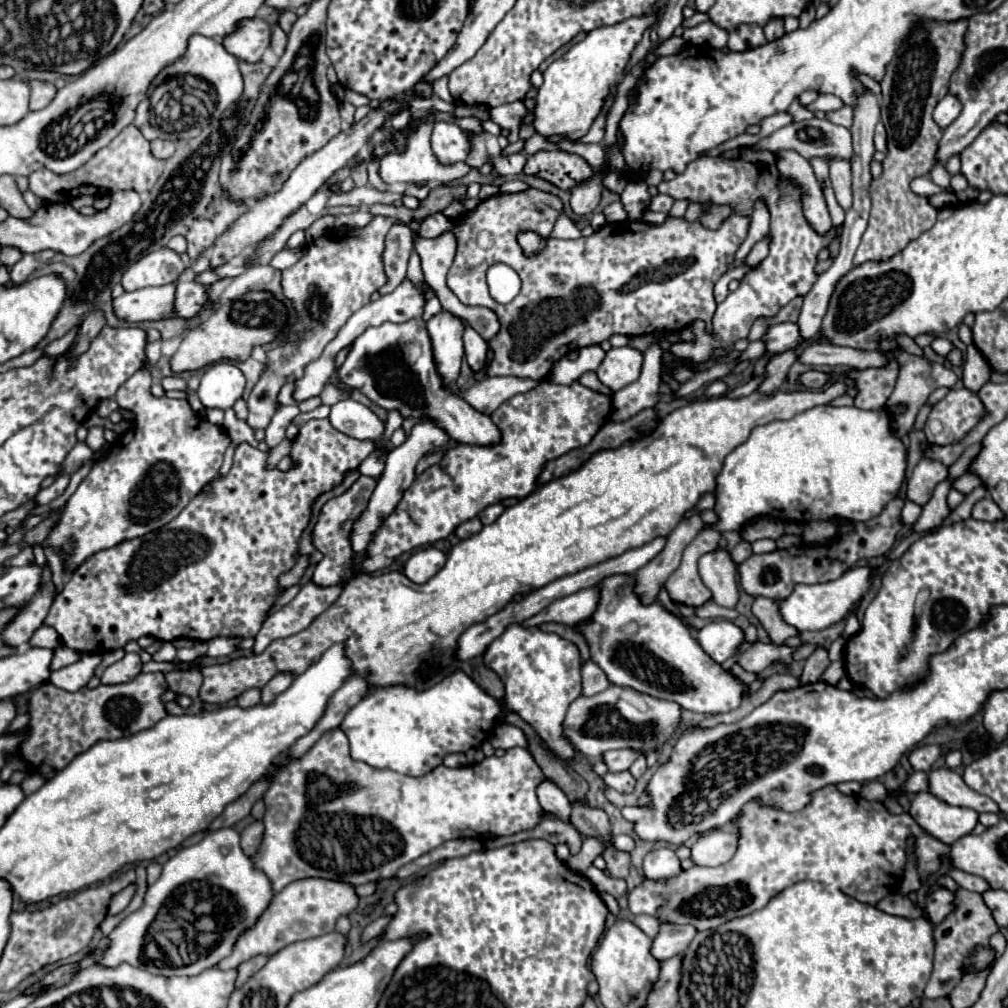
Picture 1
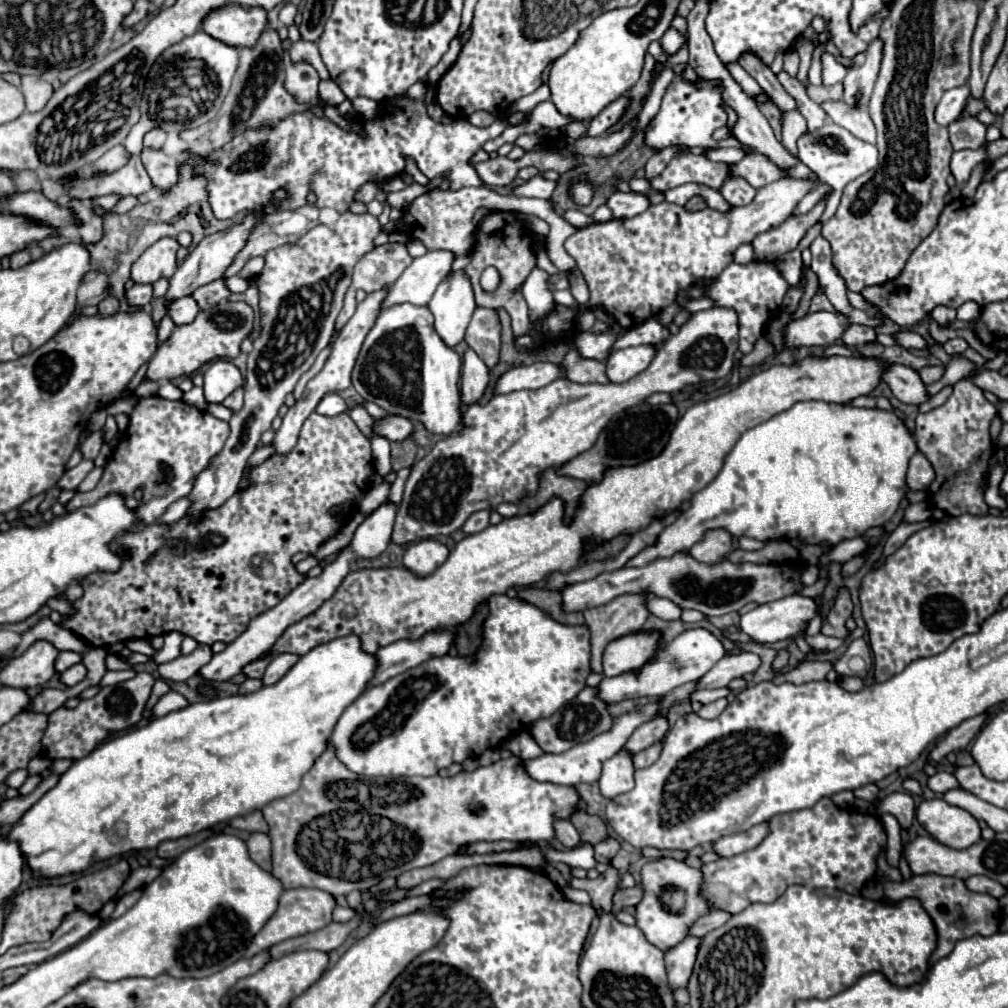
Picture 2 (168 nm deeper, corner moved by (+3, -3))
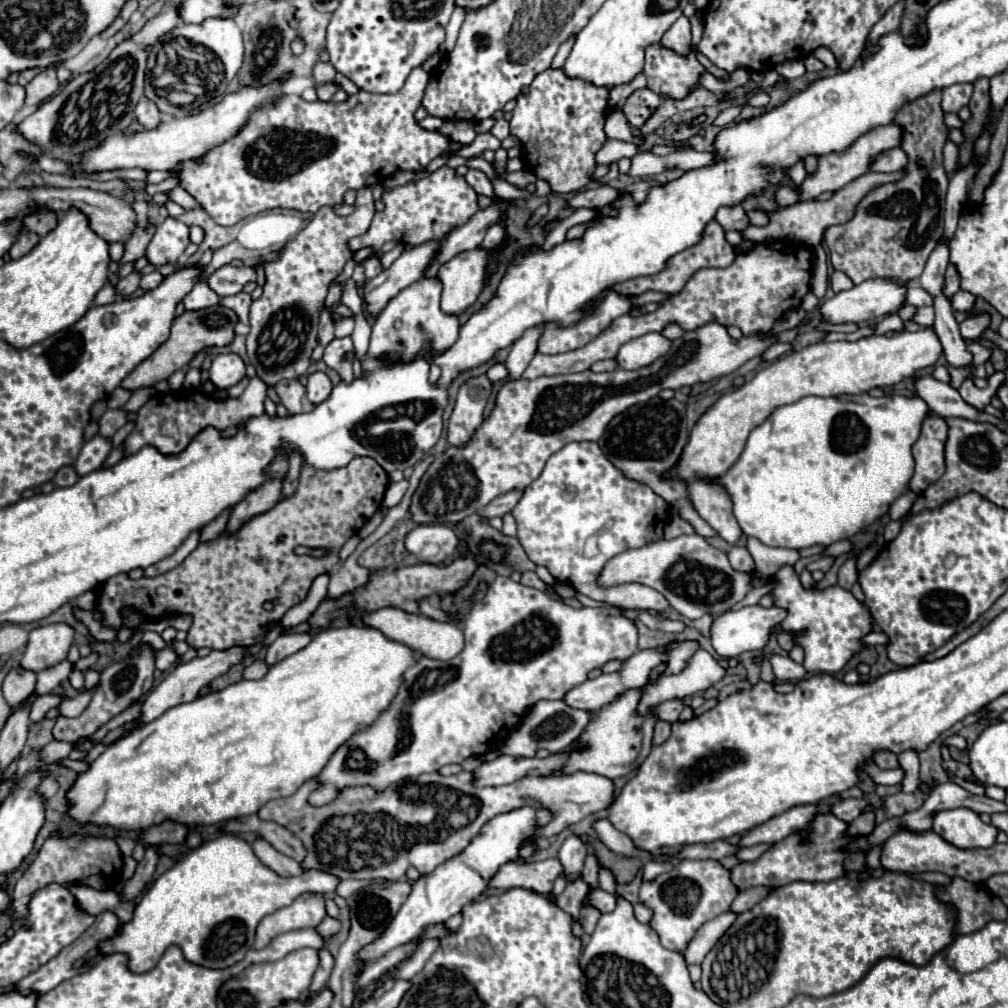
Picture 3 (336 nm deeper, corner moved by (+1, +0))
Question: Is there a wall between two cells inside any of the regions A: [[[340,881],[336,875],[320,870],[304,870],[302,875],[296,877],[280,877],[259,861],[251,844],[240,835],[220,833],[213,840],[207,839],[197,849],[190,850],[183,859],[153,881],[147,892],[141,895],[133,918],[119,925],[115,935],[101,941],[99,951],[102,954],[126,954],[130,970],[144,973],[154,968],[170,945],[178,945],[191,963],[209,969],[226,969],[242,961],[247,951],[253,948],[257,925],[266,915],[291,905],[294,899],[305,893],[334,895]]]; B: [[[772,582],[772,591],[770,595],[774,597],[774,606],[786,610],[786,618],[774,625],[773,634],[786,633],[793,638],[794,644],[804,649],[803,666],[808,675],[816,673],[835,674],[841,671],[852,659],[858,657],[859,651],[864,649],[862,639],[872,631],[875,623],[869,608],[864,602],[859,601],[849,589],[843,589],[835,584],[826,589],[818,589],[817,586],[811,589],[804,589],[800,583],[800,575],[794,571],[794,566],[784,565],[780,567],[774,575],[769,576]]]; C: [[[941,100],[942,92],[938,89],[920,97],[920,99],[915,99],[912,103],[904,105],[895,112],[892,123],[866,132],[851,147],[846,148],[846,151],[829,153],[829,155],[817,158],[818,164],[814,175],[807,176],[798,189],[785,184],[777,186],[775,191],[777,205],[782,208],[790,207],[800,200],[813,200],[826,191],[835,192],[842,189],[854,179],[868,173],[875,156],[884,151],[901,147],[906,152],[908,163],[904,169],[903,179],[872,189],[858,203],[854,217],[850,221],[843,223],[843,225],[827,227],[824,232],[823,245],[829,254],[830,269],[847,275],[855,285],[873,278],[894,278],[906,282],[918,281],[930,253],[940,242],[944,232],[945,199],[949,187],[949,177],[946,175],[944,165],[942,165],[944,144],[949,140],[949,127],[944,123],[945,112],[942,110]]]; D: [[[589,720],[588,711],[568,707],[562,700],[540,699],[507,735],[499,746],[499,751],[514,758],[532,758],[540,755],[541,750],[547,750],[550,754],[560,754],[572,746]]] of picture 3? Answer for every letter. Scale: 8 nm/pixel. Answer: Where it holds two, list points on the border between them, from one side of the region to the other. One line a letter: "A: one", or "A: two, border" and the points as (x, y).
A: one
B: one
C: two, border (892, 122), (895, 122), (902, 129), (900, 146)
D: one

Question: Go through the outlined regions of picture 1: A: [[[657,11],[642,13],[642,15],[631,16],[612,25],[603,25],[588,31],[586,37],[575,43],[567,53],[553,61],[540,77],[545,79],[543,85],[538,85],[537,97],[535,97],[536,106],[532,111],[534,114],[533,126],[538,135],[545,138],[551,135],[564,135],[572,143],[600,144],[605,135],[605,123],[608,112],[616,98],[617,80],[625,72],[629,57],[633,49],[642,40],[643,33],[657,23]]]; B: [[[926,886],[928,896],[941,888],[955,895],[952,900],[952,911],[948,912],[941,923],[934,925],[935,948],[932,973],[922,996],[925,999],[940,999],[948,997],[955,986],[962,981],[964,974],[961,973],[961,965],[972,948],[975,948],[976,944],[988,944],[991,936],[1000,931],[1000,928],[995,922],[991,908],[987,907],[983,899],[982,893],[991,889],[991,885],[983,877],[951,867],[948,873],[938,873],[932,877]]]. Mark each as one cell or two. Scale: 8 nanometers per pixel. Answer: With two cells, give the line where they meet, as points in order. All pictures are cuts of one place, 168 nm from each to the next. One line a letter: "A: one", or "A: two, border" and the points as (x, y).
A: two, border (614, 88), (606, 96), (600, 112), (586, 132), (571, 140)
B: two, border (947, 873), (964, 888), (981, 893)

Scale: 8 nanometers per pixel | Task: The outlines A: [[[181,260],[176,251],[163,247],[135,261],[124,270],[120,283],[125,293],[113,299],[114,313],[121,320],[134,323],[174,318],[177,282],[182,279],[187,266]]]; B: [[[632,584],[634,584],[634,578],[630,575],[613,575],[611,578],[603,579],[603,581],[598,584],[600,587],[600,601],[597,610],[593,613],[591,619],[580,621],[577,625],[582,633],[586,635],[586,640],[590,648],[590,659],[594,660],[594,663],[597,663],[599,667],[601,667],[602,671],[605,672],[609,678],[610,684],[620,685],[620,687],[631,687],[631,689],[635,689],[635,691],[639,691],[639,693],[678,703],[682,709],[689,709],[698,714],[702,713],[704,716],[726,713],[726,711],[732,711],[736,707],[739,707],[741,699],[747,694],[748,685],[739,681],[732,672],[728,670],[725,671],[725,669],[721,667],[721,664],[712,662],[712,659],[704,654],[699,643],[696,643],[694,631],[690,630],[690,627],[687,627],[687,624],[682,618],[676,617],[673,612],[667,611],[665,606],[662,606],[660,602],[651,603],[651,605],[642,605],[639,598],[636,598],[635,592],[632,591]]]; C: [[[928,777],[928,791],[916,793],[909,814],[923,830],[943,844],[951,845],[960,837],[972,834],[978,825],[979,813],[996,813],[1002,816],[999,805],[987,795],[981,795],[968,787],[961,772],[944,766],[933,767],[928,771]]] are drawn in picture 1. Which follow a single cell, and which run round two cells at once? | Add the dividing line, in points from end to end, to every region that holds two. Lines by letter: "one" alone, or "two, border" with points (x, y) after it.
A: two, border (176, 282), (168, 282), (158, 286), (144, 286), (125, 291)
B: one
C: two, border (927, 791), (932, 792), (945, 802), (971, 808), (978, 814)

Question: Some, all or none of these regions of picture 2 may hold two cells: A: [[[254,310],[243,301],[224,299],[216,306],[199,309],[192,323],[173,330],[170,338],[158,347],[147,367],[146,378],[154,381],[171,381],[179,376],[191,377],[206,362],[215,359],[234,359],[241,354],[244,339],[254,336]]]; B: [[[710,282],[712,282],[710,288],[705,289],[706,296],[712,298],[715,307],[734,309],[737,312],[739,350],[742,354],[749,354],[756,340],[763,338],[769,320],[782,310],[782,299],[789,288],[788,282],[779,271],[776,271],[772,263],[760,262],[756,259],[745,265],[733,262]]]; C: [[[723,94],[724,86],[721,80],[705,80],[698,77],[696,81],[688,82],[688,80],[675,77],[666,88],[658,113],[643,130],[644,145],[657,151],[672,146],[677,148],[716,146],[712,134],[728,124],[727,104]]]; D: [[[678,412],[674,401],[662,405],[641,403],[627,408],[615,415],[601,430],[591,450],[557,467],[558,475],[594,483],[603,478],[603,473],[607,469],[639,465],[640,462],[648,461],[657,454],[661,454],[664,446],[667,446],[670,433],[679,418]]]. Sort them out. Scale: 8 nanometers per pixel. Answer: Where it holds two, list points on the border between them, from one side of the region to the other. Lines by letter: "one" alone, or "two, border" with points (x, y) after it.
A: one
B: one
C: one
D: one

